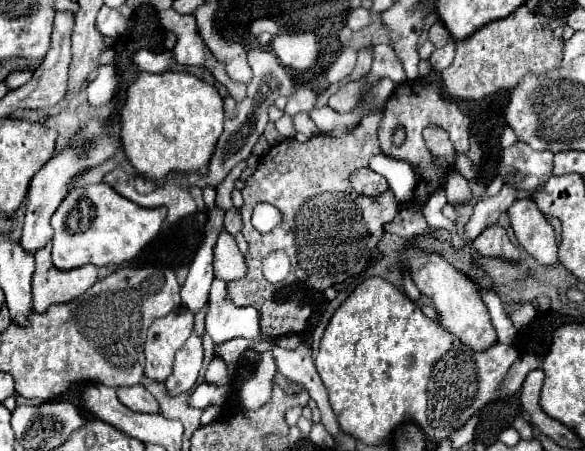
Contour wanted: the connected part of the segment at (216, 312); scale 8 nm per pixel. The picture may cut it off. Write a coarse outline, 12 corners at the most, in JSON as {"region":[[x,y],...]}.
{"region":[[214,278],[206,332],[214,344],[262,340],[256,308],[228,300]]}

